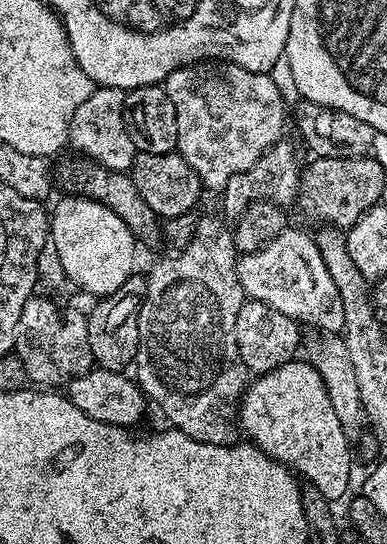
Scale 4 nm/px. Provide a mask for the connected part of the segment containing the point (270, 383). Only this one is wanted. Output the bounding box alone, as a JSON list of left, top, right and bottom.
[237,360,352,500]

